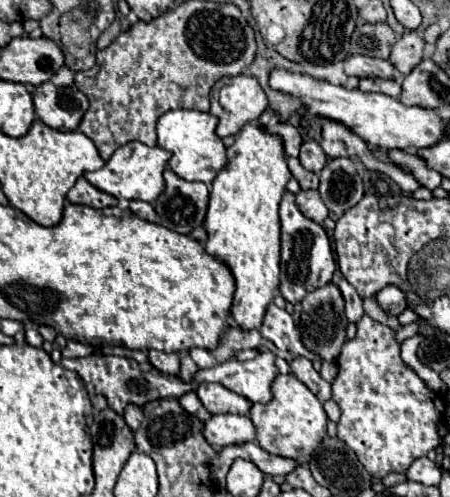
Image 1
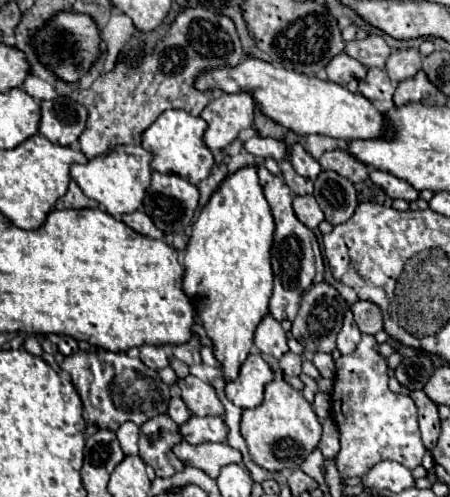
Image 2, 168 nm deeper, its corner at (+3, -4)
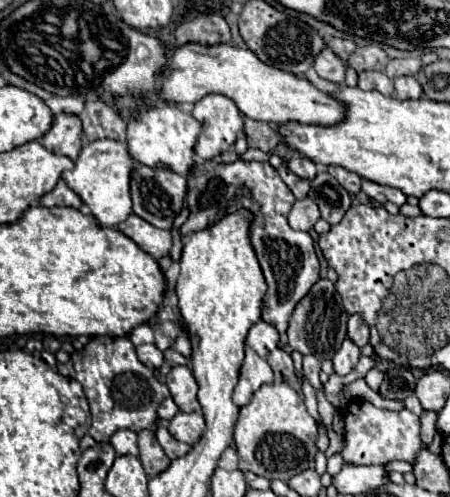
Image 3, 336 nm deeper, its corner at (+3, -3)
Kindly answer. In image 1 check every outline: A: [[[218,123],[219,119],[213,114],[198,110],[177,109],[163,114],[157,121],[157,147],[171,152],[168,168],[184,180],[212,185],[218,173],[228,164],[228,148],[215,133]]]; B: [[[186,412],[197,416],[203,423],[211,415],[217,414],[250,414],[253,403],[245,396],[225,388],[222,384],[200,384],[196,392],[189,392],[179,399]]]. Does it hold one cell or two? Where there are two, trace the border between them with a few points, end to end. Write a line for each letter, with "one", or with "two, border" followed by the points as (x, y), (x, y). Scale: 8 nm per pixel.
A: one
B: two, border (196, 392), (202, 405), (211, 414)

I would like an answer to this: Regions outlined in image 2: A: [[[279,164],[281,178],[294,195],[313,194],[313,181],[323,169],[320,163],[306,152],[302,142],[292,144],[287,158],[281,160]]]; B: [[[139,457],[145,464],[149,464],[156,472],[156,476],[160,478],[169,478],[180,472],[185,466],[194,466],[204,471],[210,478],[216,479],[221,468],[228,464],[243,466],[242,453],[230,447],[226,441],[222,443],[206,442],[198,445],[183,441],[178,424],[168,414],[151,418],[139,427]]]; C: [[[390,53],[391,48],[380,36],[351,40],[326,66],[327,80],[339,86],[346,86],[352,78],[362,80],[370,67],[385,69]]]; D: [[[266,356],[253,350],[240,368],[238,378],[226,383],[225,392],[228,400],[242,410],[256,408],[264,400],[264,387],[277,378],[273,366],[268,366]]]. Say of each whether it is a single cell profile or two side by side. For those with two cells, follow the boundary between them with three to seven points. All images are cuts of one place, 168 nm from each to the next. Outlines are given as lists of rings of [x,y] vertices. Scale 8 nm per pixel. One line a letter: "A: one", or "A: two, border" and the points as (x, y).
A: two, border (287, 156), (291, 166), (300, 175), (308, 177), (312, 181)
B: two, border (182, 441), (177, 443), (172, 450), (185, 465)
C: two, border (343, 52), (357, 59), (367, 68)
D: one

